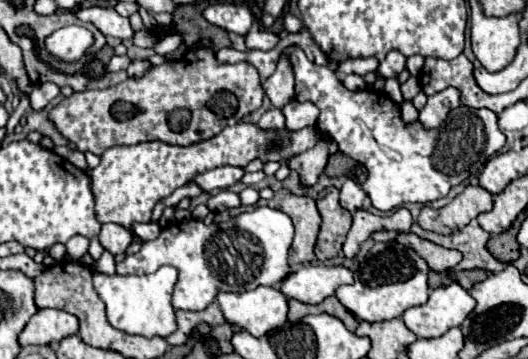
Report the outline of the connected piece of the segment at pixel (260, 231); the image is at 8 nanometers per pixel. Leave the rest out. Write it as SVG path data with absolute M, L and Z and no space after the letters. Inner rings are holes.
M257 206L255 210L243 212L227 222L221 222L219 226L215 222L205 226L201 220L175 222L175 224L163 228L157 240L145 242L141 246L141 250L135 254L127 254L125 260L117 264L117 274L143 276L143 274L155 272L161 266L173 266L179 270L179 280L173 290L173 306L177 310L203 310L215 300L221 284L223 284L223 292L247 292L257 286L281 284L285 280L285 276L291 272L289 262L287 262L291 240L293 240L291 218L285 212L269 208L269 206L265 206L265 208Z

